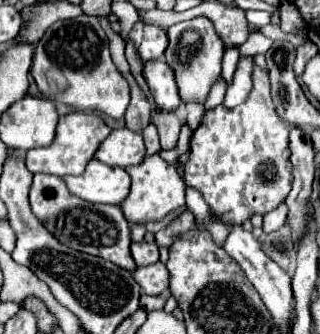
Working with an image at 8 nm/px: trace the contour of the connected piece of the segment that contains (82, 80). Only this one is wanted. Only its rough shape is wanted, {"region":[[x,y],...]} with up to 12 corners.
{"region":[[100,16],[52,24],[30,72],[48,100],[122,118]]}

